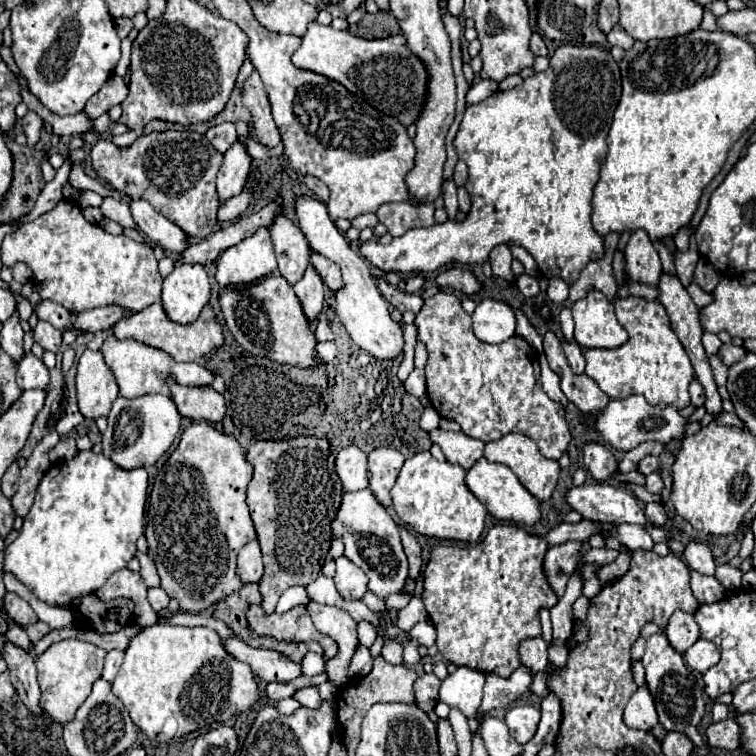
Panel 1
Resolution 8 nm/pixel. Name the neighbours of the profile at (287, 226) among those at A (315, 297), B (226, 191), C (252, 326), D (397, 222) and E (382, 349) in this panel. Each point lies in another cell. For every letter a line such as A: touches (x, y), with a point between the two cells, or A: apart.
A: touches (302, 275)
B: apart
C: touches (284, 278)
D: apart
E: touches (304, 236)

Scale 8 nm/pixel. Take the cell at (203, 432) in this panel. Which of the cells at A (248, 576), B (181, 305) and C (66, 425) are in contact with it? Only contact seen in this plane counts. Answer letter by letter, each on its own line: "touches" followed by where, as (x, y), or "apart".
A: touches (236, 559)
B: apart
C: apart

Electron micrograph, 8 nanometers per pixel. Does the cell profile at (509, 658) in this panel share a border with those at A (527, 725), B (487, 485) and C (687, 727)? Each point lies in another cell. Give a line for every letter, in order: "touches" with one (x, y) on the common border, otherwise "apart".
A: apart
B: touches (509, 522)
C: apart

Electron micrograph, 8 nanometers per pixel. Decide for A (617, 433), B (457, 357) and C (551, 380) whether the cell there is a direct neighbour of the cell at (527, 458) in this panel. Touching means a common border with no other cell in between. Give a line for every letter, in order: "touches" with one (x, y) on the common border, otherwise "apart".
A: apart
B: touches (526, 436)
C: apart

